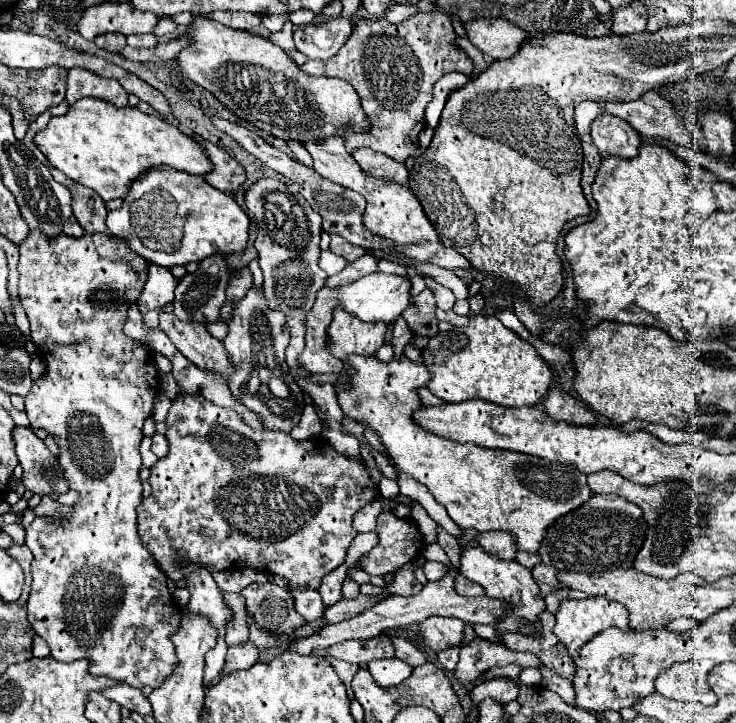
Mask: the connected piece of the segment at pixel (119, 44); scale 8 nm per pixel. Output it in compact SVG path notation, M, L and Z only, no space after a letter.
M107 33L107 35L101 35L95 39L95 45L101 47L101 49L107 49L111 53L121 53L121 49L125 47L125 37L123 35L113 35L113 33Z

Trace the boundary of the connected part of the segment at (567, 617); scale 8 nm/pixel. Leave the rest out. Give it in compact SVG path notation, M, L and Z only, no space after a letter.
M587 597L587 599L579 599L579 601L563 601L559 611L557 611L557 623L553 633L559 637L559 641L567 647L571 659L579 657L579 649L591 641L597 633L601 633L607 627L619 627L621 631L629 629L629 621L627 621L627 609L615 601L609 601L605 597Z

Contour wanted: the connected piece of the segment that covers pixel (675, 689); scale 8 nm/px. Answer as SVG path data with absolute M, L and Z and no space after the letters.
M713 661L675 663L659 673L655 679L655 691L675 701L715 705L717 695L707 687L707 675L711 669Z

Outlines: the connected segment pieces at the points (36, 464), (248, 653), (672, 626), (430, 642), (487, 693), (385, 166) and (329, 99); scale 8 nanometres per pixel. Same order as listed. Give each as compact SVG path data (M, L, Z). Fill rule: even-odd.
M15 427L13 431L13 439L15 439L15 449L17 449L17 457L19 457L19 465L23 467L23 485L27 489L31 489L33 493L39 495L47 495L47 493L67 493L67 481L63 479L63 471L59 467L57 457L53 457L49 453L49 449L45 447L45 443L31 431L31 427Z
M247 641L243 645L235 645L227 651L225 665L223 665L221 673L229 675L229 673L239 671L239 669L249 669L257 663L257 657L259 657L259 653L255 651L255 645L251 641Z
M681 617L681 619L675 619L671 623L665 625L665 629L669 631L675 631L675 633L683 633L683 631L693 631L697 627L697 623L693 619L687 619L687 617Z
M432 616L431 619L425 619L419 625L419 633L421 633L425 645L437 653L437 651L453 647L461 641L463 621L449 619L449 617Z
M499 677L499 679L493 679L493 681L487 681L487 683L479 683L475 689L471 689L469 697L475 705L479 705L483 699L493 699L501 705L517 699L517 693L519 693L519 685L509 681L507 677Z
M357 149L353 153L353 157L361 165L361 169L369 175L391 179L391 181L401 183L401 185L407 185L407 181L409 181L407 167L403 163L383 155L383 153L375 153L371 149Z
M201 17L193 21L193 29L189 31L189 37L193 37L193 43L187 49L183 49L177 59L183 75L195 81L197 85L201 85L203 89L211 91L231 113L253 123L257 129L277 139L299 141L299 143L321 141L333 135L345 137L347 131L357 131L359 125L367 125L367 127L359 127L361 131L369 129L367 115L365 111L361 111L359 95L347 81L335 77L305 75L283 49L279 49L265 37L259 37L249 31L229 29L217 21L201 19Z

